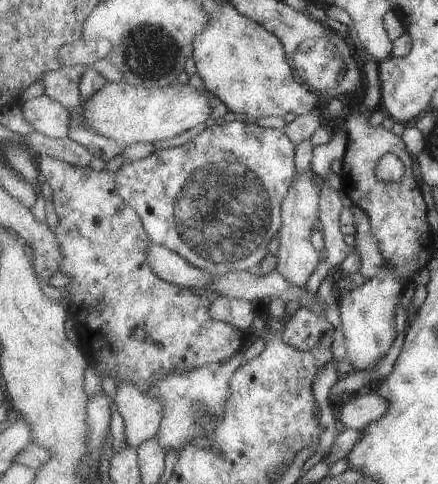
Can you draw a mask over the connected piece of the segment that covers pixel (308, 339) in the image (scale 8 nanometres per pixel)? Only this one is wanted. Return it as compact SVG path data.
M300 307L285 324L283 340L296 349L313 350L321 344L323 334L335 328L323 314L307 308Z

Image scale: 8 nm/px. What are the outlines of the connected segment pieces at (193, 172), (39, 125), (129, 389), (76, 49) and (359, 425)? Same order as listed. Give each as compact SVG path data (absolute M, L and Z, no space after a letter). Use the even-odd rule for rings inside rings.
M231 121L205 128L195 138L186 141L182 145L174 145L174 148L144 149L143 152L129 158L116 171L116 174L119 194L126 200L127 204L133 206L139 212L139 216L142 217L143 224L153 243L165 246L165 248L184 256L193 266L207 270L211 276L223 276L227 272L251 271L251 268L257 268L261 264L261 260L266 258L271 240L277 237L283 226L282 203L290 192L291 184L293 184L297 172L296 145L281 128L265 128L258 126L256 123L245 124L241 121Z
M41 95L20 106L22 116L34 131L61 138L70 131L70 110L60 102Z
M119 382L114 402L123 418L126 442L137 448L156 436L164 417L163 400L145 396L135 384Z
M84 38L70 42L59 50L59 58L63 67L79 66L92 67L99 60L109 57L114 52L111 40L96 40L87 42Z
M378 391L367 394L355 394L347 398L338 408L340 422L347 429L363 431L375 420L383 418L391 402L379 396Z

